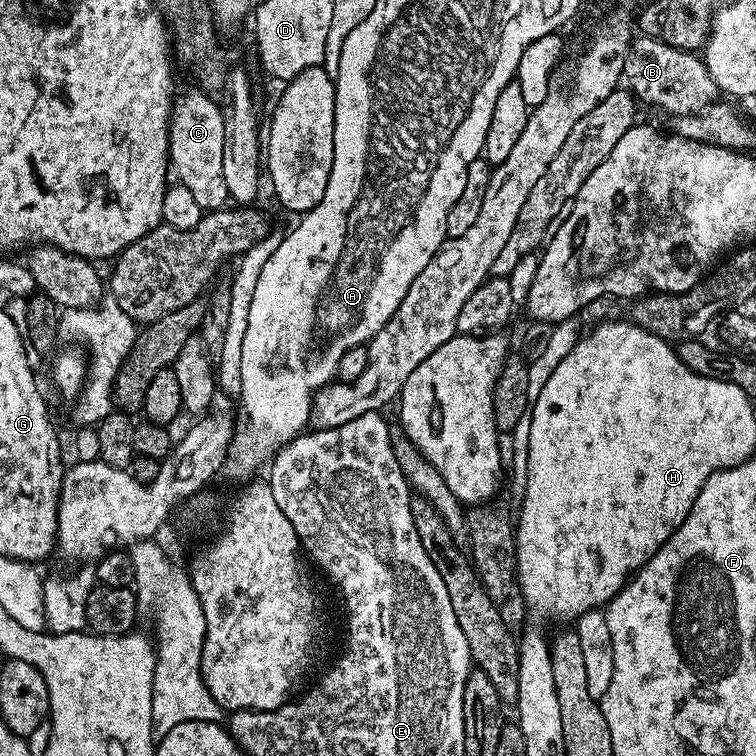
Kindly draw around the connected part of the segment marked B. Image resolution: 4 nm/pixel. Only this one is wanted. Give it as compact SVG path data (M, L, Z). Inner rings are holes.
M640 34L637 37L636 41L633 39L628 45L622 77L627 91L631 92L637 101L644 103L645 100L646 103L661 108L668 116L694 115L717 103L718 89L714 78L710 78L710 74L704 69L703 59L697 53L678 50L666 42L654 39L653 36Z

